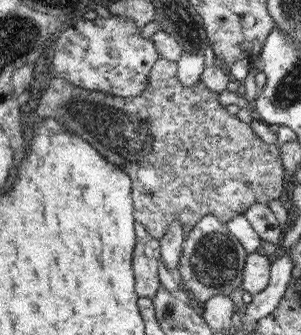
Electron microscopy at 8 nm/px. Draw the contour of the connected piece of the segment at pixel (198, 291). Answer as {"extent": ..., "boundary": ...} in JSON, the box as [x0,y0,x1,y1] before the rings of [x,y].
{"extent":[177,215,247,307],"boundary":[[[205,215],[199,223],[185,235],[183,251],[179,255],[177,277],[183,283],[189,299],[199,301],[203,307],[213,295],[231,295],[243,283],[243,269],[247,251],[241,247],[237,237],[231,235],[225,223],[221,223],[215,215]]]}

